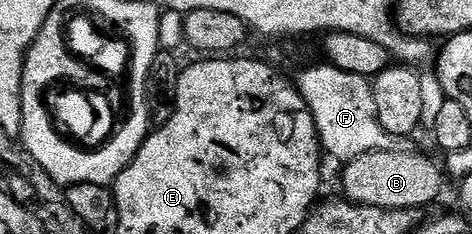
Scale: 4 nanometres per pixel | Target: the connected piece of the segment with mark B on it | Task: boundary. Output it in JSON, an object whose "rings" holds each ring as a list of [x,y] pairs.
{"rings":[[[383,149],[377,153],[367,153],[347,162],[344,169],[344,193],[347,200],[358,205],[382,207],[383,209],[423,210],[440,193],[445,174],[441,166],[435,165],[420,153],[396,153]]]}

